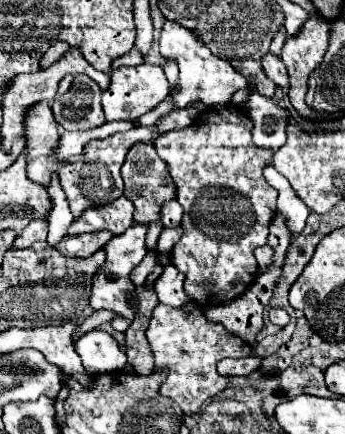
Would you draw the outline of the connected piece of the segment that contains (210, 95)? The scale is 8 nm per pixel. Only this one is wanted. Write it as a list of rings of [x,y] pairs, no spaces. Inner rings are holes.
[[[165,22],[159,38],[159,48],[163,58],[173,58],[179,64],[179,80],[171,92],[173,108],[187,108],[195,100],[201,100],[205,106],[225,104],[231,100],[235,90],[247,86],[245,78],[239,72],[235,72],[235,68],[229,62],[213,56],[209,48],[191,30],[175,22]]]

